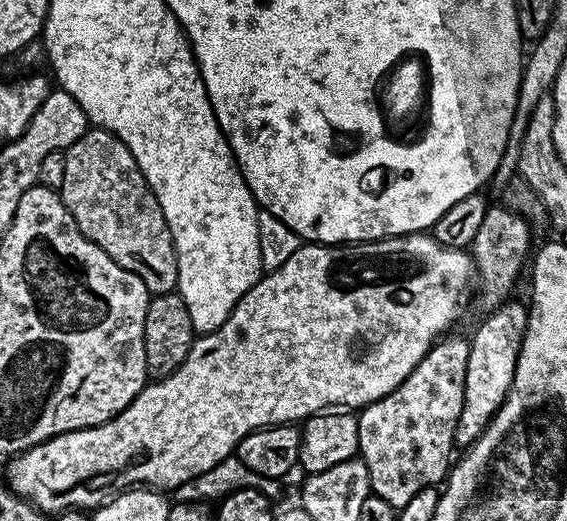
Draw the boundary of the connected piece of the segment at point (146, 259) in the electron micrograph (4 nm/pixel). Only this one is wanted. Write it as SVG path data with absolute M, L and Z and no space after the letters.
M90 127L84 135L71 147L64 150L63 183L60 187L61 198L71 211L71 219L79 227L79 231L91 243L98 245L119 267L131 271L131 275L139 275L149 288L150 294L171 293L177 287L177 252L171 239L171 231L167 227L167 219L143 175L139 171L139 163L135 163L135 155L111 131Z

